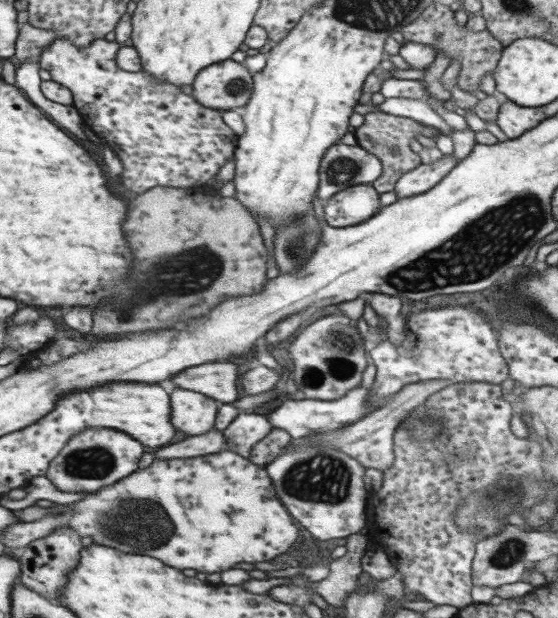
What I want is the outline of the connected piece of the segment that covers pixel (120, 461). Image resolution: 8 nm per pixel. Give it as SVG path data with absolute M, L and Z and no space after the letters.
M88 429L74 436L59 458L51 463L46 477L62 492L92 494L107 486L114 486L128 475L132 475L146 447L122 431L110 429Z

